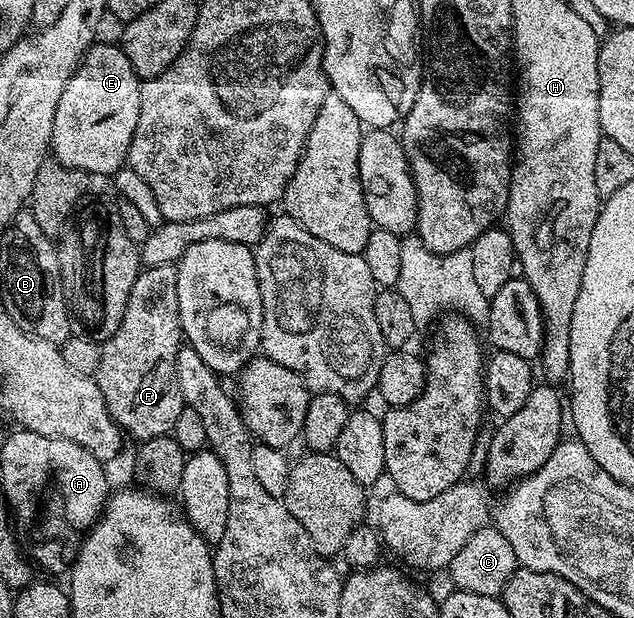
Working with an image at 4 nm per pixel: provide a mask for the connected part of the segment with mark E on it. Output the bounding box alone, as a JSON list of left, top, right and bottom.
[51,44,141,175]

